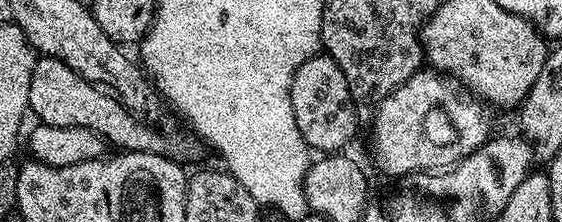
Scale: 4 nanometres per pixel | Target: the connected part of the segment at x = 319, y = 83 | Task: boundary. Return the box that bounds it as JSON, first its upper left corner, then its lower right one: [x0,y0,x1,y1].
[291,52,357,152]

